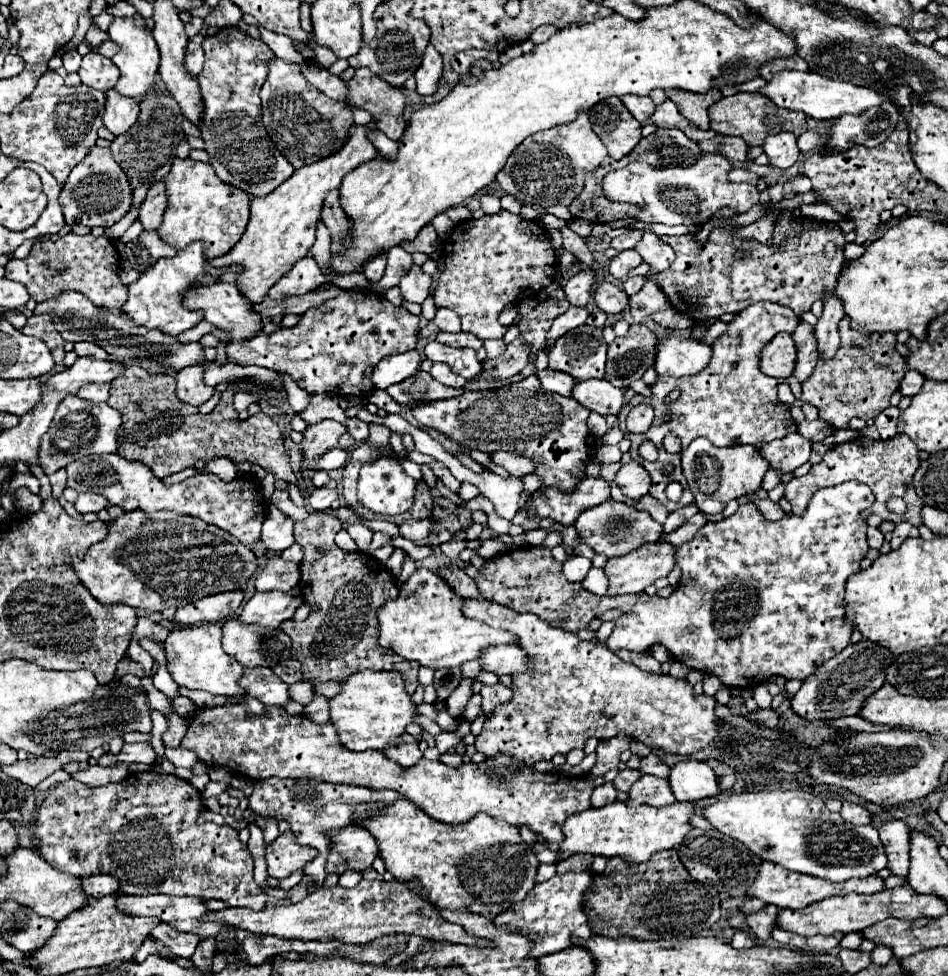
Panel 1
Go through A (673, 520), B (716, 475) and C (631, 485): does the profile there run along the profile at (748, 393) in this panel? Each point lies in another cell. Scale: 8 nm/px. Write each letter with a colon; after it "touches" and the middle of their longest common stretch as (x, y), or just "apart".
A: touches (681, 507)
B: touches (721, 446)
C: touches (646, 470)

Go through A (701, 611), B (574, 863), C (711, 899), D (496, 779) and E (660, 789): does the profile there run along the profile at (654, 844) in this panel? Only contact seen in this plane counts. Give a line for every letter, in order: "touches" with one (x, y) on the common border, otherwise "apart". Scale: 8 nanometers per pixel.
A: apart
B: touches (576, 853)
C: touches (642, 861)
D: touches (567, 819)
E: touches (649, 805)

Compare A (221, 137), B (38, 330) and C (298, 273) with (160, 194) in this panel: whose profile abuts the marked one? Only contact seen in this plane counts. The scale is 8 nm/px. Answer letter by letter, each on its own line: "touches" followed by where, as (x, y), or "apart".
A: apart
B: apart
C: apart

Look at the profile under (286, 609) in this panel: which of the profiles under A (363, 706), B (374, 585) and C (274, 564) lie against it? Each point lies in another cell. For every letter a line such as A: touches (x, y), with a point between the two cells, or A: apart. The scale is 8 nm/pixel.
A: apart
B: touches (302, 593)
C: touches (277, 590)

